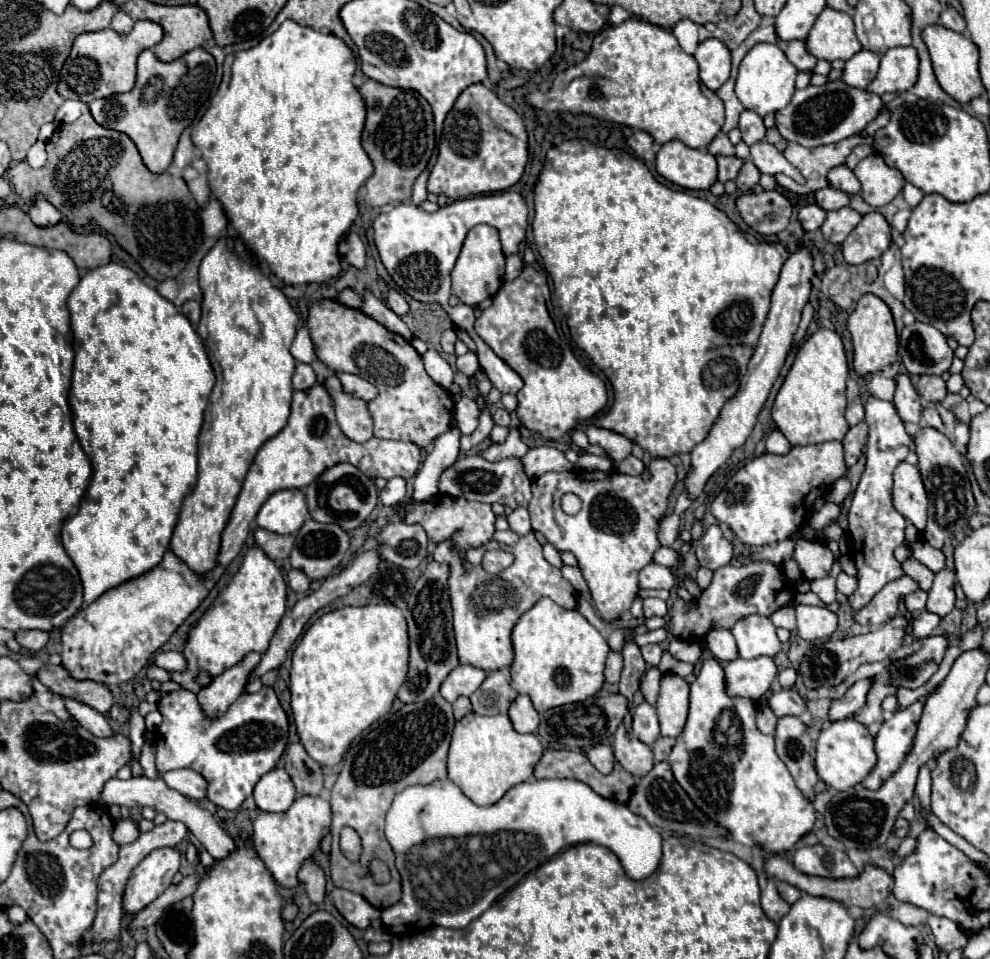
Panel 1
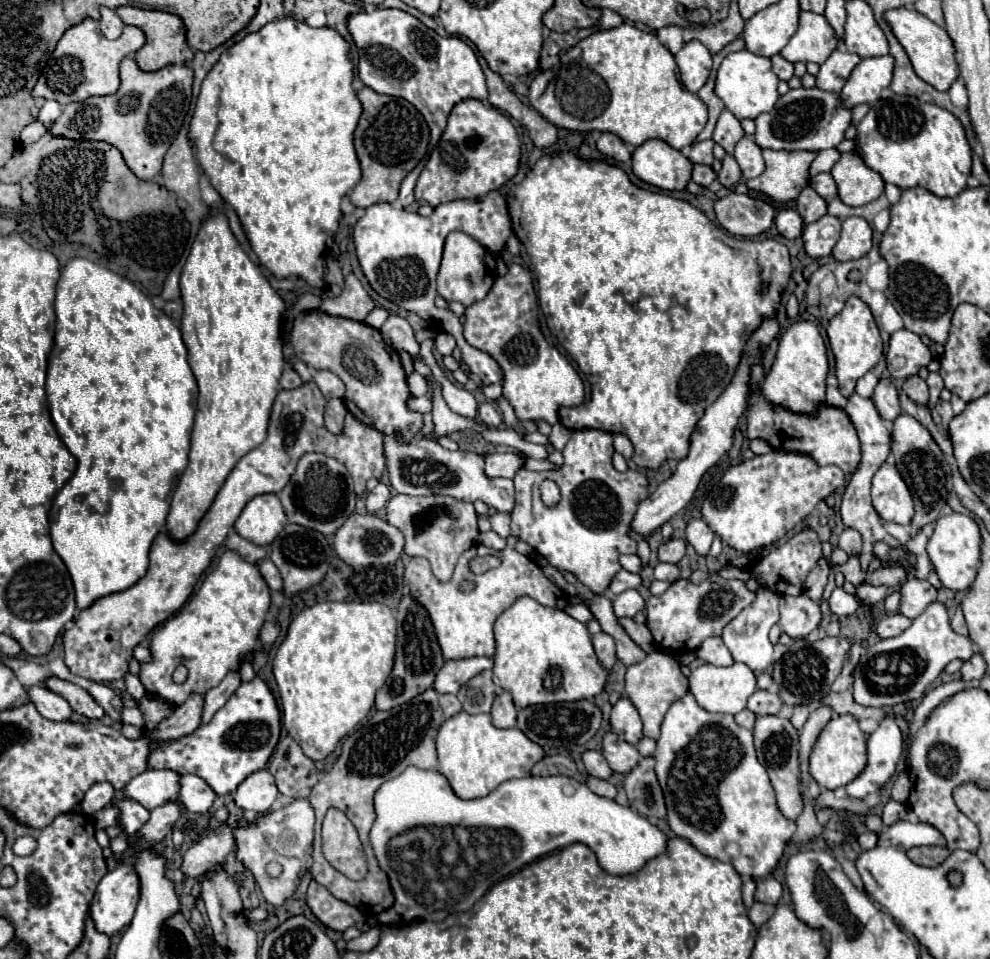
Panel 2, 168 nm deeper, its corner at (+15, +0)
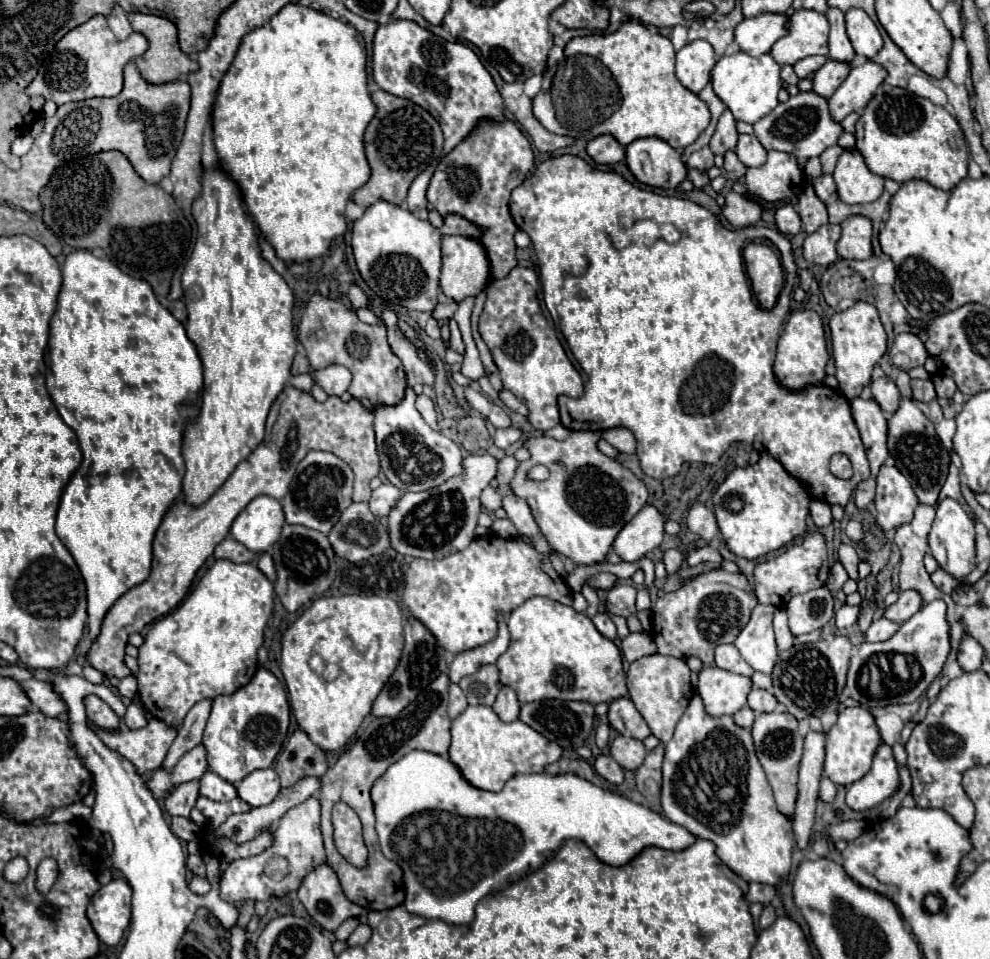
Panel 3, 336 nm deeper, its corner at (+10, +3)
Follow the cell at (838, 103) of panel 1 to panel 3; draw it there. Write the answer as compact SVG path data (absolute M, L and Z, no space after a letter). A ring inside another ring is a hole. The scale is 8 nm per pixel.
M813 90L799 92L797 96L791 96L787 102L781 102L773 112L769 112L759 122L755 122L753 128L755 128L755 136L759 138L765 150L791 152L797 156L797 162L801 168L811 156L819 156L825 148L835 146L839 136L843 134L841 124L835 122L829 112L827 98L821 98Z

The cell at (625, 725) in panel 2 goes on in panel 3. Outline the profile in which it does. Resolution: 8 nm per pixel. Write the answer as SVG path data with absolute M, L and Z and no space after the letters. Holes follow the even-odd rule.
M617 698L609 704L609 724L621 734L621 736L629 736L629 738L637 738L637 740L645 740L651 730L645 724L645 720L641 718L641 714L637 712L637 708L633 706L633 702L629 698Z

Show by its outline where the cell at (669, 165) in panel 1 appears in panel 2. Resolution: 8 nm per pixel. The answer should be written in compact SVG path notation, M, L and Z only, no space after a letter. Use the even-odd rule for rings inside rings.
M648 139L632 153L632 173L664 191L684 189L692 177L692 163L668 143Z

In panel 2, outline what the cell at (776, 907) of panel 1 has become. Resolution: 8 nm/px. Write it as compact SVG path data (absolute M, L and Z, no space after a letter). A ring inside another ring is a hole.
M754 903L752 909L748 911L748 917L750 921L756 925L756 927L762 927L774 913L774 905L766 905L766 903Z

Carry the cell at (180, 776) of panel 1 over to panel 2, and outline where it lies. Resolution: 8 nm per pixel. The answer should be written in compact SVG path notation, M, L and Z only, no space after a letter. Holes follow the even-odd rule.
M182 775L180 777L180 803L192 811L192 813L204 813L210 811L214 799L218 795L212 791L212 787L196 777L196 775Z

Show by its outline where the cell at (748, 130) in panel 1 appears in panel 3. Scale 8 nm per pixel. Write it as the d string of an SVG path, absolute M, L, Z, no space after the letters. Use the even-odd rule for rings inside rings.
M725 110L719 118L719 124L717 124L717 130L709 142L709 148L715 154L725 154L737 146L737 138L739 138L737 122L735 122L733 114L729 110Z

